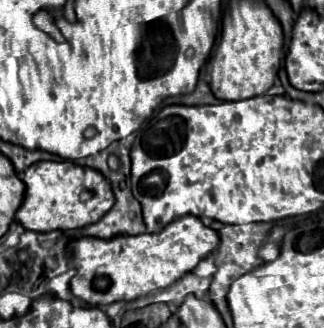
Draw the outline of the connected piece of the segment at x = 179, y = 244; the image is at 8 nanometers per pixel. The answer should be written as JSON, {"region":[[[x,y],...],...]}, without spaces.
{"region":[[[182,216],[156,234],[116,236],[112,240],[82,238],[70,244],[70,256],[78,270],[70,280],[70,290],[76,298],[92,306],[106,306],[120,300],[130,302],[152,290],[172,286],[184,274],[192,272],[198,262],[208,258],[218,244],[216,230],[204,226],[196,216]]]}

